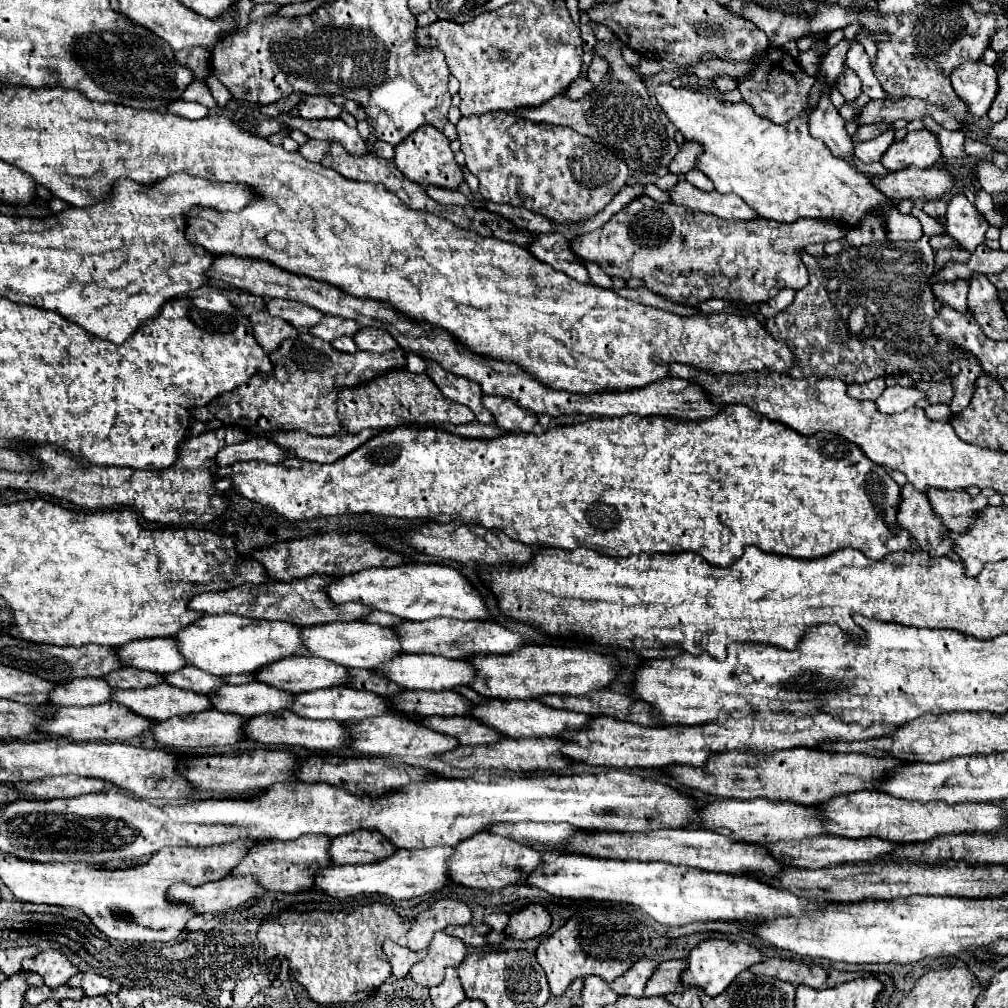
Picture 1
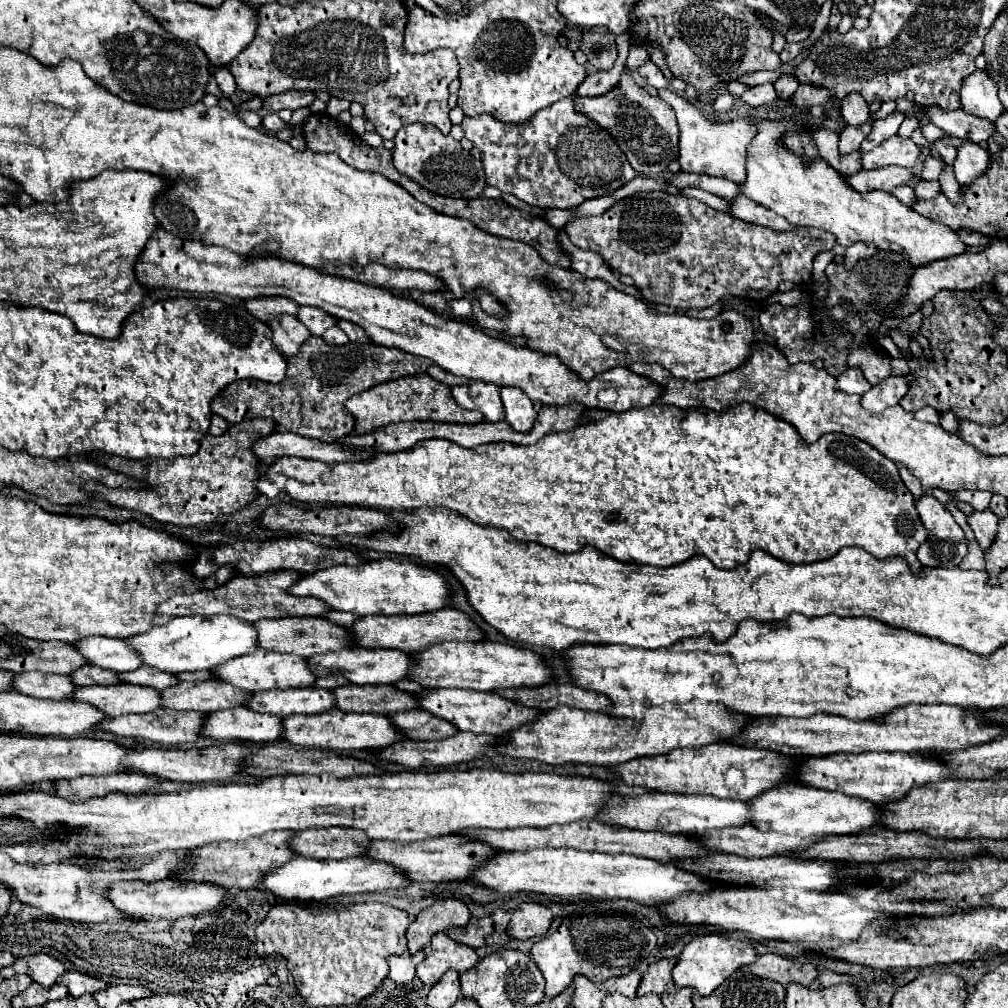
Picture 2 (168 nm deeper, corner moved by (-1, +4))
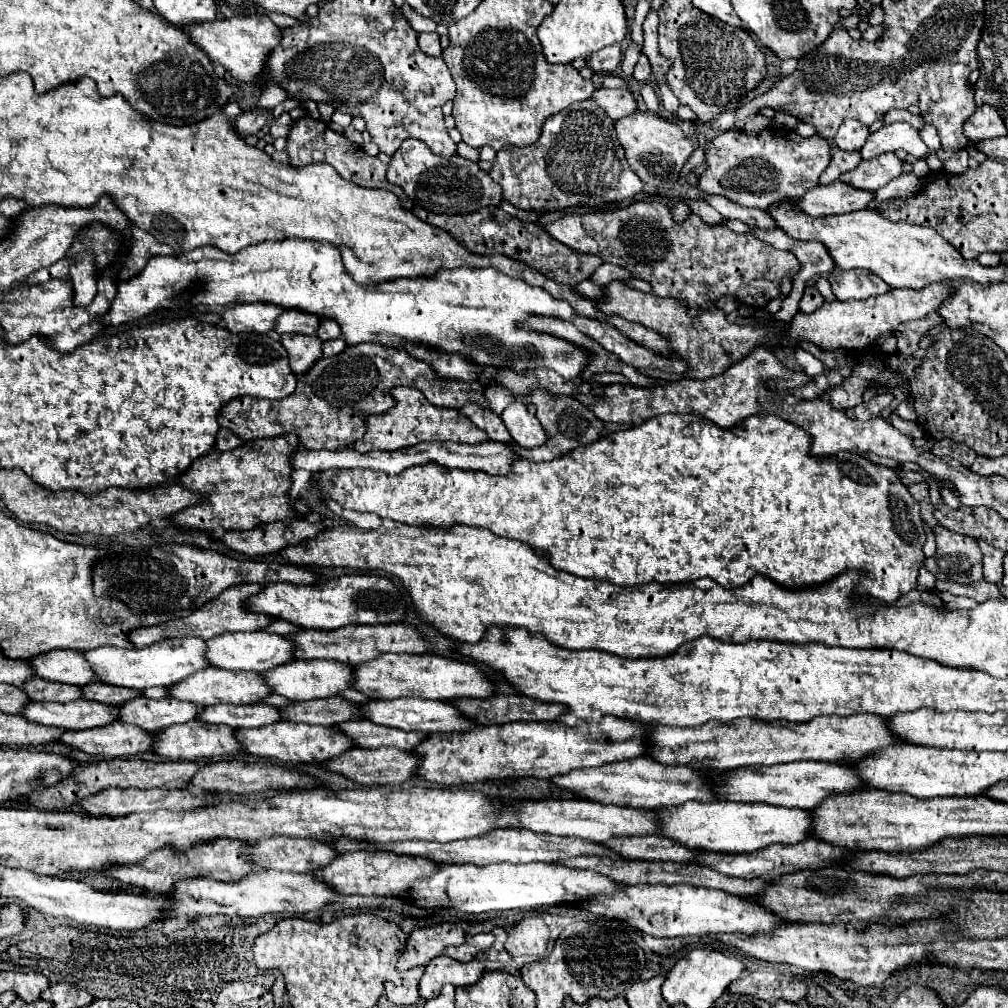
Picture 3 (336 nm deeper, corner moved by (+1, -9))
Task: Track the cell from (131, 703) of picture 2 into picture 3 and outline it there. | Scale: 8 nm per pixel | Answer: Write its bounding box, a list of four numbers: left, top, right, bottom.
[21,699,117,731]

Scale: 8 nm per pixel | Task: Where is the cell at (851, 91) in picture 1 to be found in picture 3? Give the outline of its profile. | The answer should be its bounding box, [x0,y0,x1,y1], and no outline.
[835,119,869,151]

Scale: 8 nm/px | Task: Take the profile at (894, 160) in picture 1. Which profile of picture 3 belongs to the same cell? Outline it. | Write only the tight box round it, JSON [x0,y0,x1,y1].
[839,153,901,191]

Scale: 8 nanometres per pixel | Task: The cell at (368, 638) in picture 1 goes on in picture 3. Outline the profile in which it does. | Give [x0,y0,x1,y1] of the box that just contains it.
[205,631,295,673]

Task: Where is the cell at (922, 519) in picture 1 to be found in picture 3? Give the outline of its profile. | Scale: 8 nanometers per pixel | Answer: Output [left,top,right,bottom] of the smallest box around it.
[925,525,983,585]

